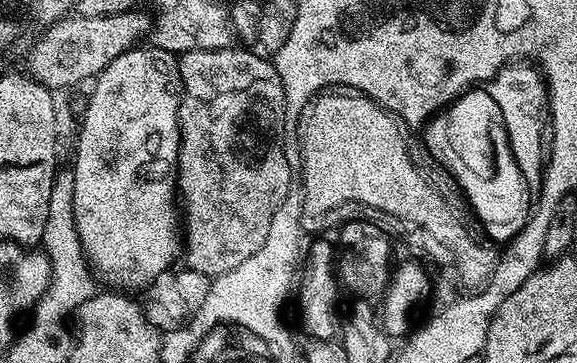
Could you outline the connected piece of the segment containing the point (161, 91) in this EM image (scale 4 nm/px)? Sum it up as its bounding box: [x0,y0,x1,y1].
[71,45,182,288]

